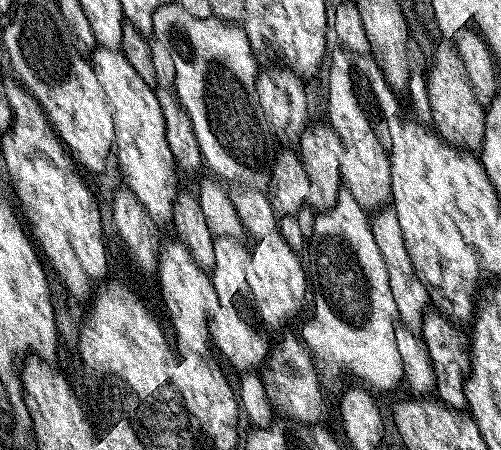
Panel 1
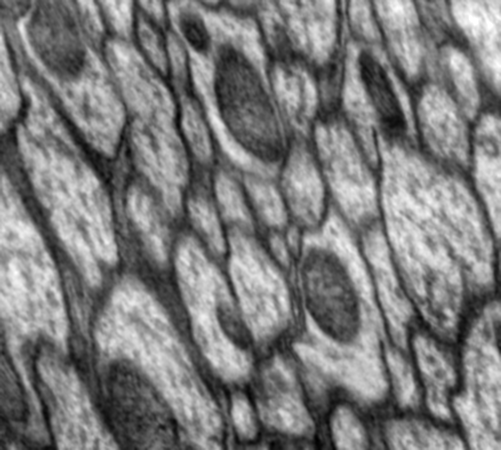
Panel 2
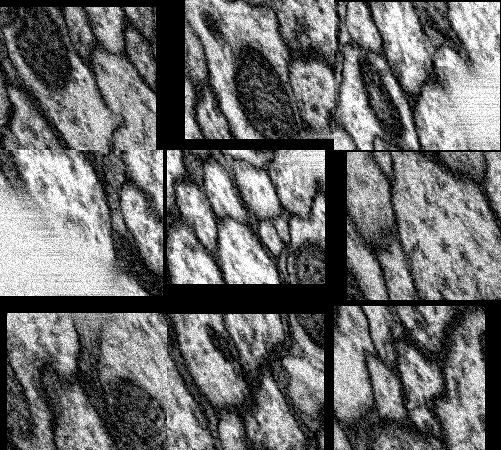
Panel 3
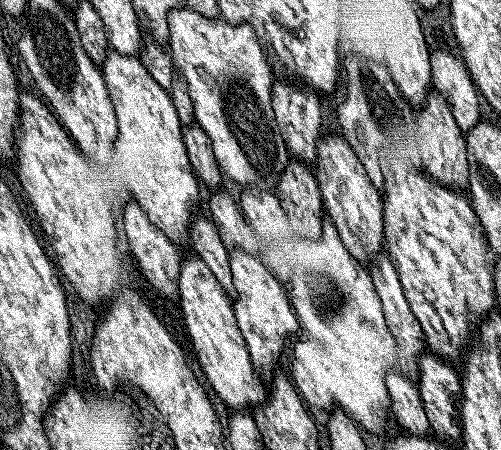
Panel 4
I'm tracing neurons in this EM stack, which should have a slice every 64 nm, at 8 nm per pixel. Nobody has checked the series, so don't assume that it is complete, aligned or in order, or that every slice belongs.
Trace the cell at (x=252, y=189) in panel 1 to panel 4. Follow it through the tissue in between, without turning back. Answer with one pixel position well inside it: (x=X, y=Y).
(x=261, y=208)

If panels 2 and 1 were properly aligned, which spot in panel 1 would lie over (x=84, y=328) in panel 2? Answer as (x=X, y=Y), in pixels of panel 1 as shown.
(x=72, y=342)

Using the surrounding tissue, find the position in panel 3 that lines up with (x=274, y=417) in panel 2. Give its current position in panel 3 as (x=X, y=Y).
(x=263, y=431)

